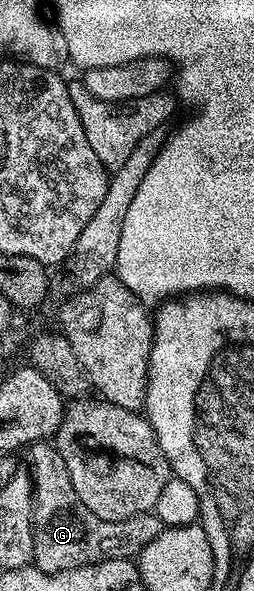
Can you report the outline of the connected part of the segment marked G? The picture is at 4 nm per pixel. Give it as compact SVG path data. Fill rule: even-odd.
M36 443L31 446L32 469L32 560L35 568L41 569L44 573L57 573L83 565L93 565L99 561L109 561L111 557L135 558L148 543L161 531L161 523L156 518L155 512L139 513L133 517L127 517L125 521L102 521L98 517L89 515L78 504L76 494L72 492L68 484L68 472L66 463L62 463L60 452L51 444Z

